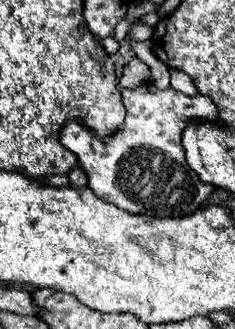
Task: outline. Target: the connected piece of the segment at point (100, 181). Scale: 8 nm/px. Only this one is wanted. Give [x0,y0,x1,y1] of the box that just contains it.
[60,84,214,218]

